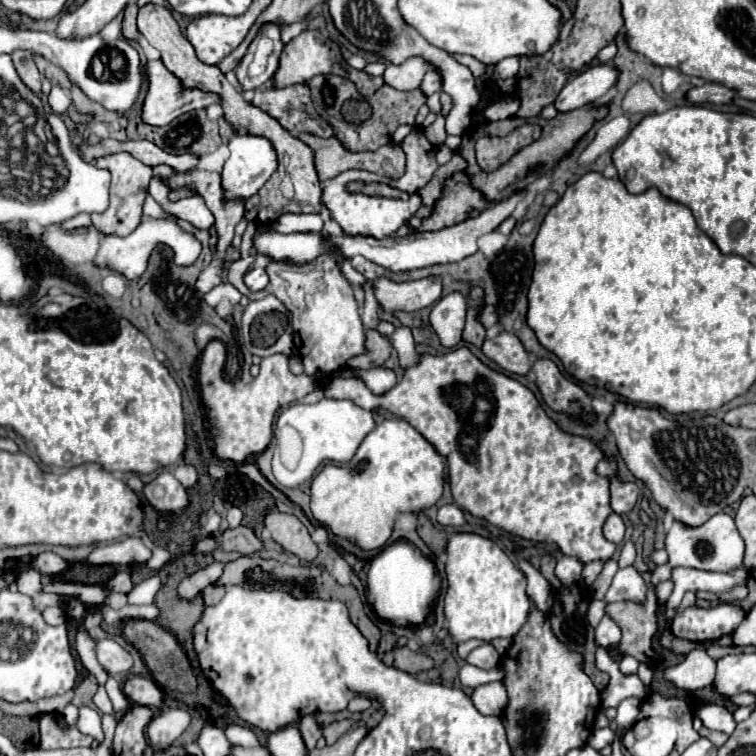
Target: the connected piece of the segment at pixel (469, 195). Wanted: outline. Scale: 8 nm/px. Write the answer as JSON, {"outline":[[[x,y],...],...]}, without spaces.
{"outline":[[[455,173],[445,181],[443,197],[437,201],[431,217],[427,217],[419,231],[437,231],[449,225],[457,225],[469,217],[479,215],[491,205],[491,201],[471,185],[465,173]]]}

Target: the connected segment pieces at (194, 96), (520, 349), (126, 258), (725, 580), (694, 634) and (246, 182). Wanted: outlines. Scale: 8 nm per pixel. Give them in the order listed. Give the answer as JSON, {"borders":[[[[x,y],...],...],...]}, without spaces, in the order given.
{"borders":[[[[161,59],[157,61],[149,61],[147,63],[147,79],[149,79],[149,91],[147,91],[147,99],[143,103],[143,121],[153,125],[153,127],[161,127],[171,123],[175,117],[179,117],[181,113],[193,111],[193,109],[203,109],[211,103],[219,103],[221,99],[215,93],[209,91],[201,91],[201,89],[187,89],[181,85],[181,79],[171,73]]],[[[501,331],[493,339],[485,339],[481,349],[489,359],[493,359],[497,365],[501,365],[503,369],[507,369],[511,373],[525,375],[531,369],[527,351],[513,333]]],[[[163,217],[163,219],[147,219],[147,221],[141,221],[141,225],[127,237],[117,237],[117,235],[101,235],[101,241],[99,241],[99,251],[93,259],[93,263],[97,267],[105,267],[105,269],[111,269],[115,273],[121,273],[125,275],[129,281],[133,279],[139,279],[141,273],[145,273],[147,265],[149,265],[149,257],[151,253],[159,247],[167,247],[171,249],[173,253],[173,261],[177,261],[177,265],[193,265],[197,261],[197,257],[201,255],[201,241],[181,229],[177,225],[177,219],[175,217]]],[[[743,567],[735,569],[733,573],[711,573],[711,571],[697,571],[697,569],[675,569],[673,571],[673,581],[677,585],[677,591],[681,593],[685,591],[723,593],[737,585],[745,585],[747,577],[749,573]]],[[[723,603],[711,609],[687,607],[683,613],[675,613],[671,621],[671,633],[687,641],[707,643],[733,633],[743,619],[745,611],[731,603]]],[[[235,133],[235,137],[229,141],[231,157],[227,159],[223,167],[223,189],[227,199],[249,199],[255,195],[263,183],[277,171],[277,153],[273,149],[273,143],[267,137],[257,137],[251,133]]]]}

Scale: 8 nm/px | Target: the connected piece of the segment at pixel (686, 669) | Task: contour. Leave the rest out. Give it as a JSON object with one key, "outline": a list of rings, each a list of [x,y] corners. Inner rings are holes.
{"outline":[[[693,649],[685,661],[679,665],[667,667],[663,677],[679,689],[701,689],[713,685],[715,679],[715,661],[705,653],[705,649]]]}

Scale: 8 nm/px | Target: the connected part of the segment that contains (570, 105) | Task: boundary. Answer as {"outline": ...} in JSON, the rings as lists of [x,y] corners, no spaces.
{"outline":[[[597,63],[585,67],[571,77],[555,99],[557,111],[573,111],[587,103],[599,101],[609,89],[615,87],[619,69],[613,63]]]}

